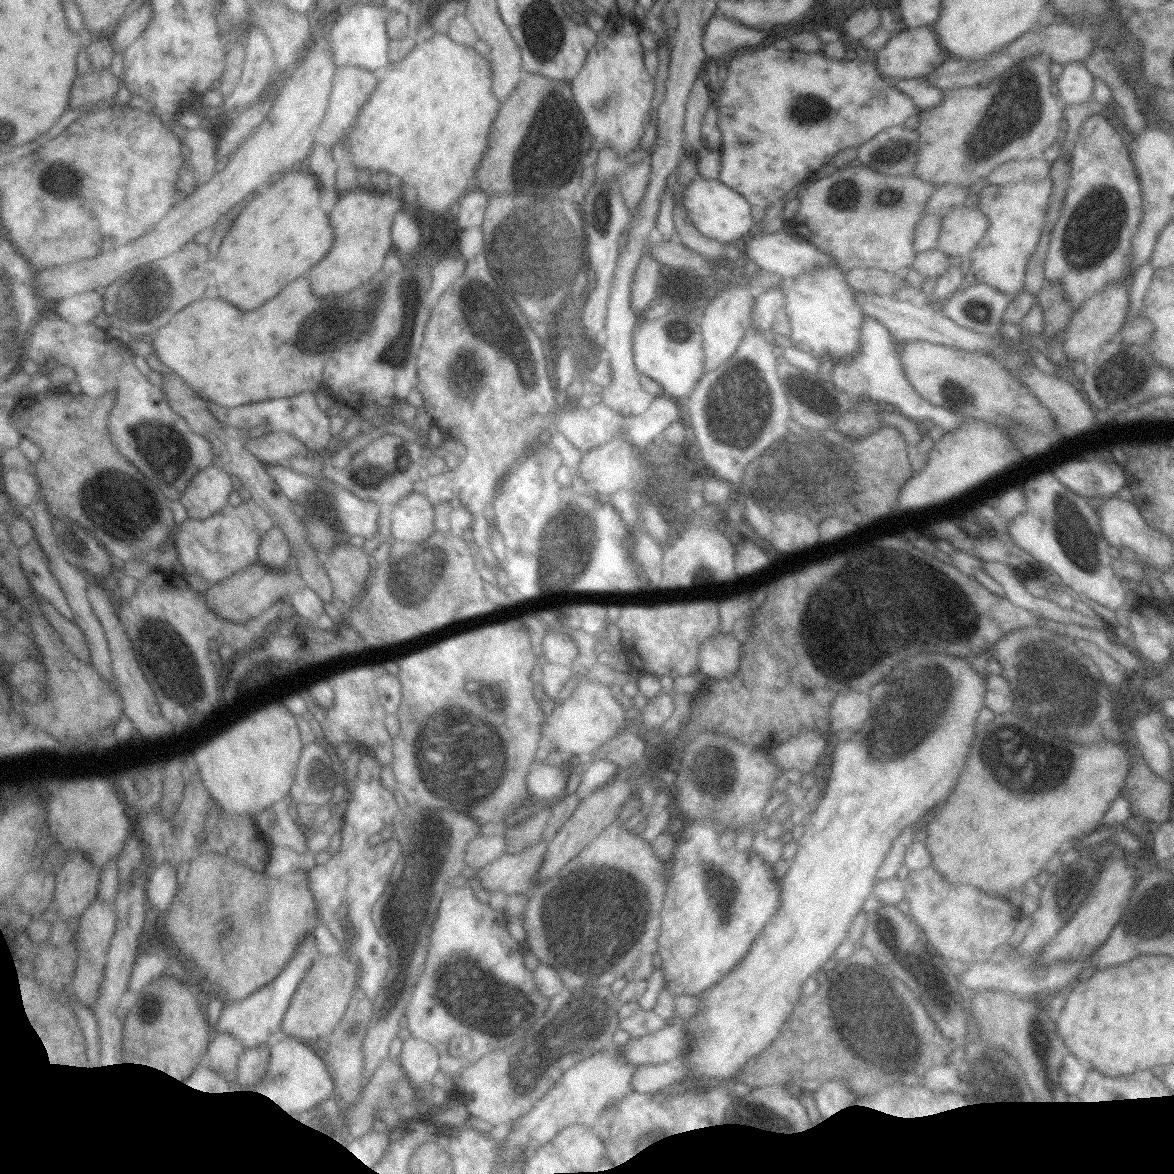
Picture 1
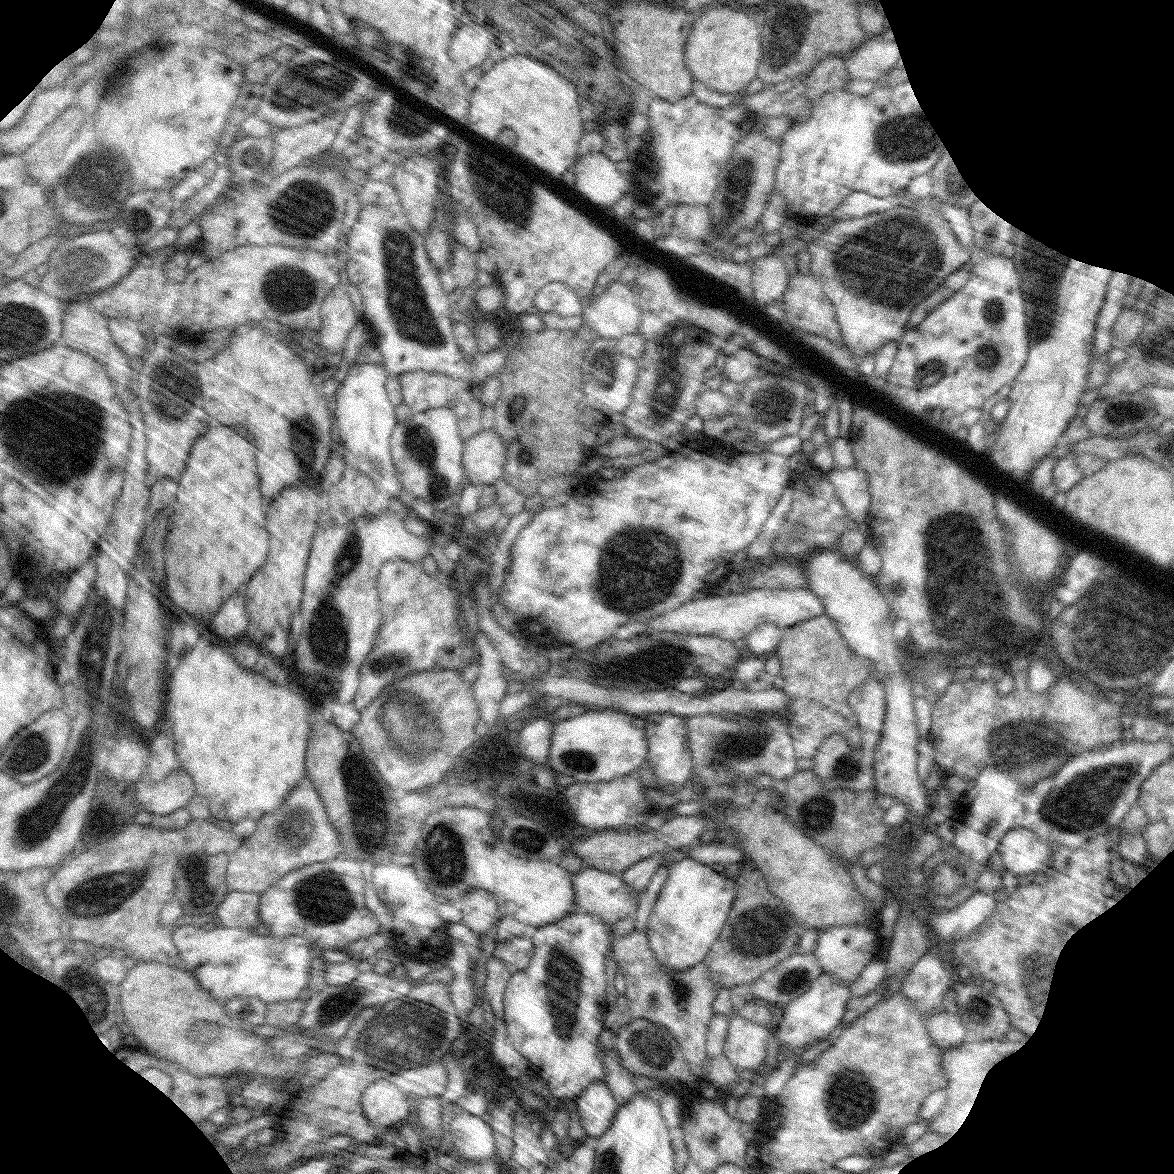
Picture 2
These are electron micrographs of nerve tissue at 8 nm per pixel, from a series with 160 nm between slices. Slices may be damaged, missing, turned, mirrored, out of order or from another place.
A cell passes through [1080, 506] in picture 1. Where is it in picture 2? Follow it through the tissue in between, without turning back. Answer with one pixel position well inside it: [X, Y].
[1088, 792]

